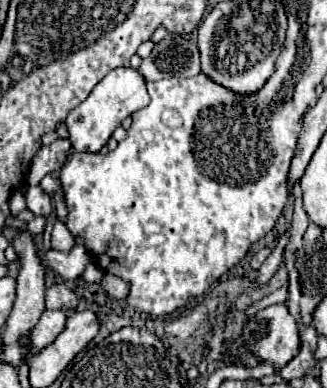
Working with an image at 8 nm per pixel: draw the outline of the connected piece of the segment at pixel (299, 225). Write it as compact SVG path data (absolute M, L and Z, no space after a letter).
M300 183L294 184L291 194L293 195L295 201L289 247L293 251L297 251L303 247L302 238L307 230L310 220L308 219L308 216L303 208Z

